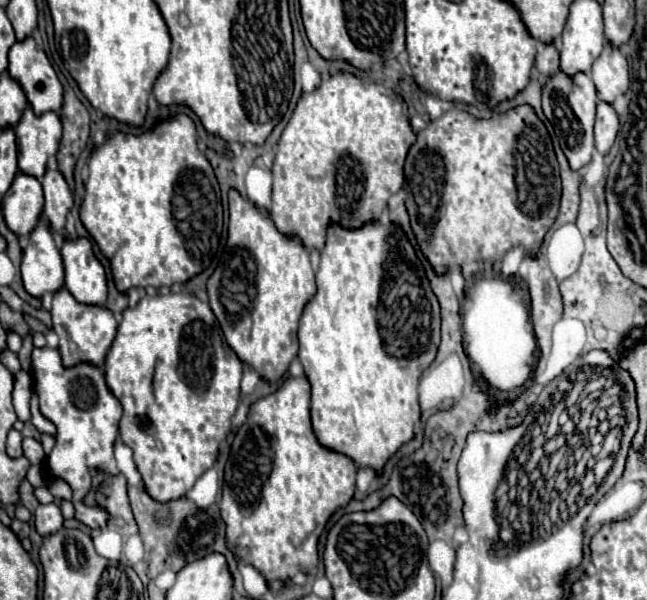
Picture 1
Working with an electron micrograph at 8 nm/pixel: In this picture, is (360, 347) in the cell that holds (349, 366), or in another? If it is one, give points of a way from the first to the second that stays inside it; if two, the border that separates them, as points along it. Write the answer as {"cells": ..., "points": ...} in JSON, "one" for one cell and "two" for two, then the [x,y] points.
{"cells":"one","points":[[366,352]]}

